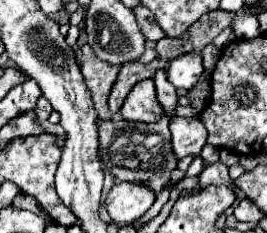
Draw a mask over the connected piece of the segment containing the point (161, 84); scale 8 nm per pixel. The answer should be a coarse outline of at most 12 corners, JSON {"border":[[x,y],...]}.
{"border":[[164,69],[152,79],[158,103],[172,117],[176,105],[176,87],[168,83]]}

